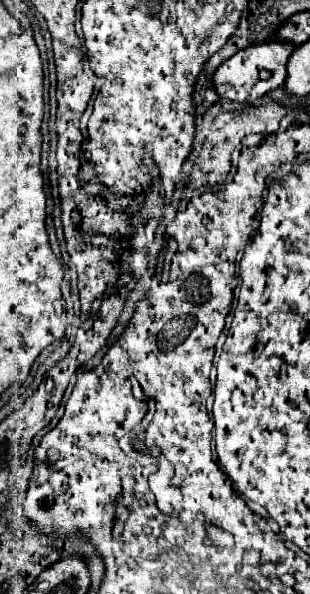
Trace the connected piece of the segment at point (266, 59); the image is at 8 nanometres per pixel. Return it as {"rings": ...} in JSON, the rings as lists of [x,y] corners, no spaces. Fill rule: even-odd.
{"rings":[[[268,41],[268,43],[252,45],[252,47],[246,47],[246,49],[238,51],[230,59],[226,59],[216,69],[216,73],[212,77],[214,89],[216,89],[218,97],[246,105],[246,103],[252,103],[256,99],[264,97],[268,91],[278,89],[284,83],[284,79],[286,79],[286,59],[290,57],[290,51],[294,51],[294,45],[278,43],[278,41]],[[260,71],[268,71],[270,77],[268,79],[260,79],[258,77]]]}

